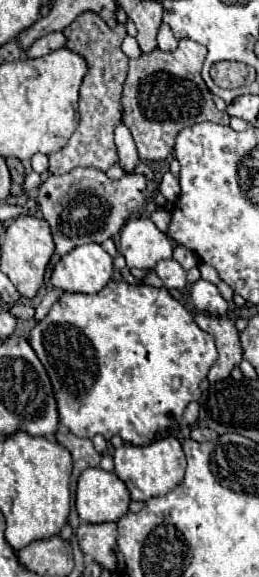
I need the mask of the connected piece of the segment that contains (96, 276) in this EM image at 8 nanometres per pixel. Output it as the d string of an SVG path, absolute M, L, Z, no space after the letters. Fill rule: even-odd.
M86 243L64 255L50 277L52 287L68 293L100 293L112 279L112 257L98 245Z

